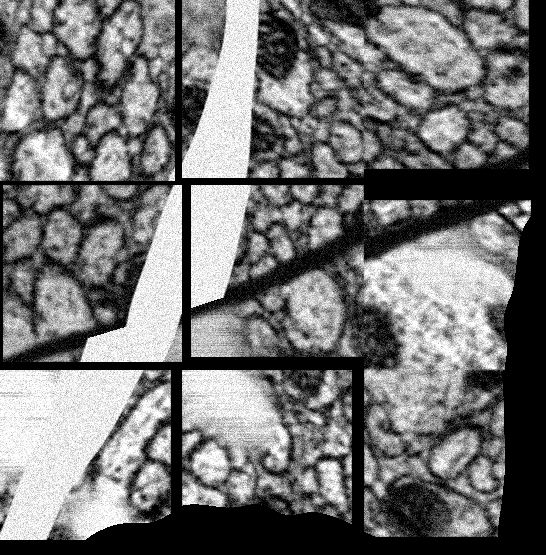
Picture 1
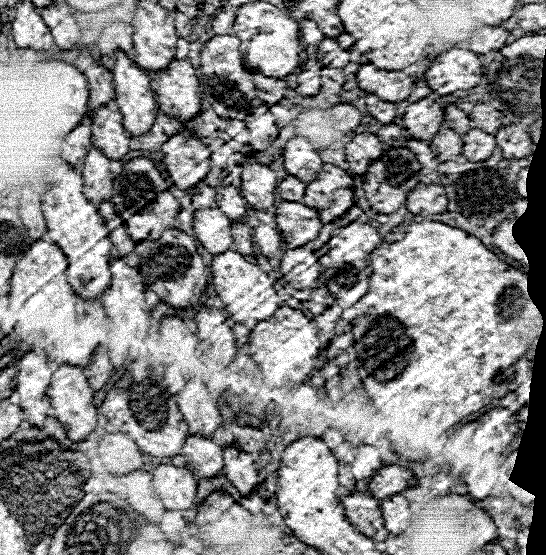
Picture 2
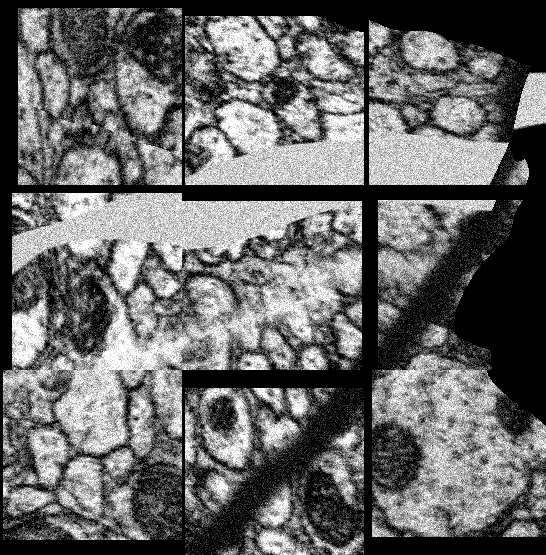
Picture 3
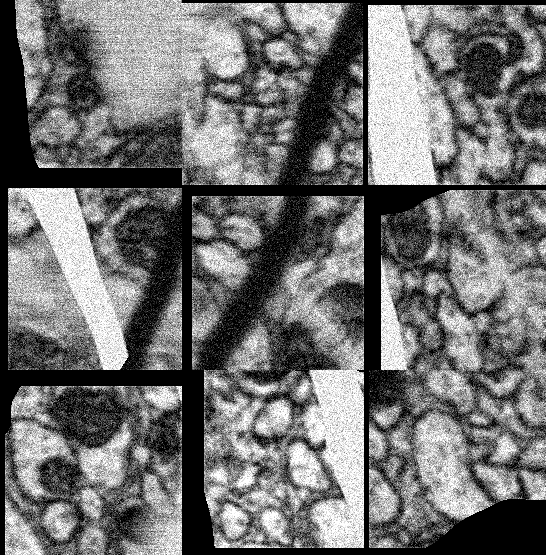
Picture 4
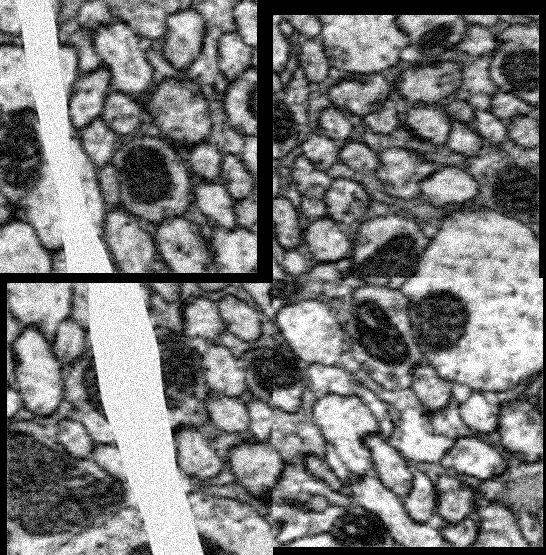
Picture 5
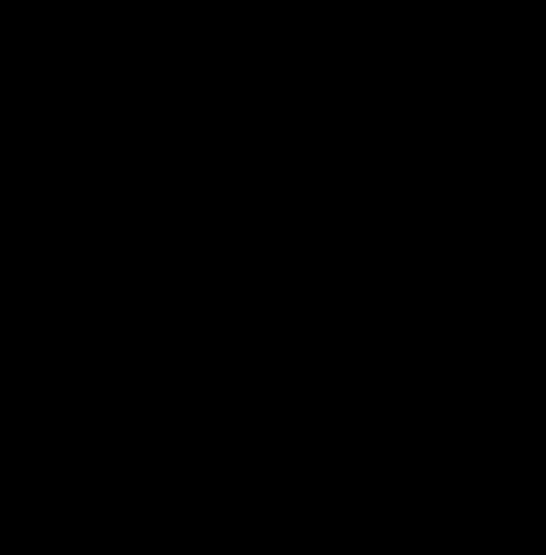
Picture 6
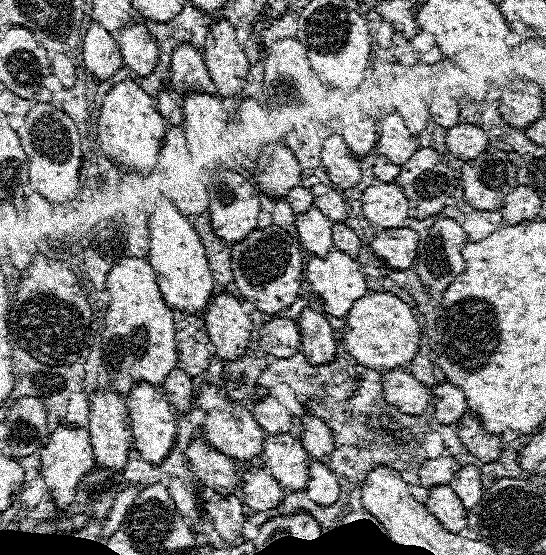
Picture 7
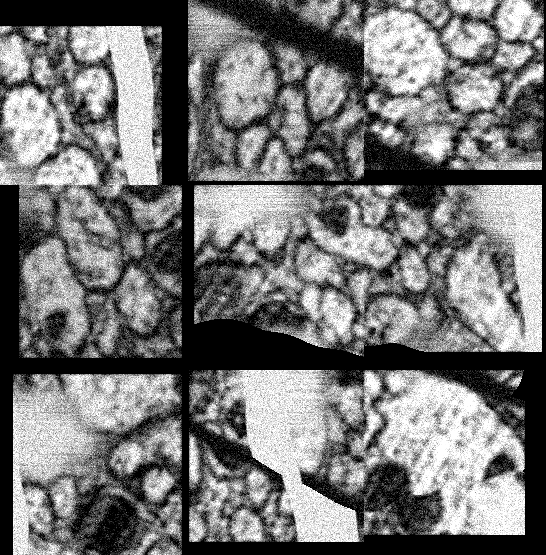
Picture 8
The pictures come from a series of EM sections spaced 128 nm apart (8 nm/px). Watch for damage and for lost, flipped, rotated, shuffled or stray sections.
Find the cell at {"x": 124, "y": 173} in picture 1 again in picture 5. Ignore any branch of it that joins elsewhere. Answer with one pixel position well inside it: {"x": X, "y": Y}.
{"x": 117, "y": 43}

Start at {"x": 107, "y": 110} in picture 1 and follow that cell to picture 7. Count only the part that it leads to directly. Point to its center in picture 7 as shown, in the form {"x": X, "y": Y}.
{"x": 190, "y": 73}

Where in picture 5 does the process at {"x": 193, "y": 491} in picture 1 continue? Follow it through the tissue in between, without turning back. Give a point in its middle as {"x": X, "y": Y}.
{"x": 195, "y": 457}

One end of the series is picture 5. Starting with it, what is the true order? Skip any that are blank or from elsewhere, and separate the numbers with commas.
5, 3, 4, 2, 8, 7, 1

